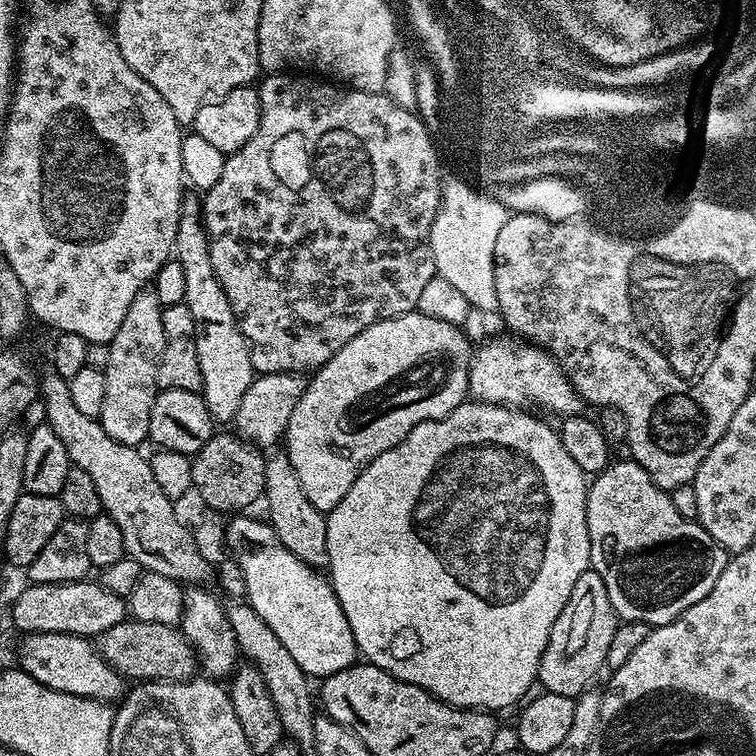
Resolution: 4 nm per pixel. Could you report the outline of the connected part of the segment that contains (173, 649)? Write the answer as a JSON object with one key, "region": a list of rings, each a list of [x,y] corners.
{"region":[[[124,619],[100,634],[95,641],[100,657],[121,676],[132,682],[146,680],[191,680],[197,675],[196,652],[179,627],[158,622]]]}

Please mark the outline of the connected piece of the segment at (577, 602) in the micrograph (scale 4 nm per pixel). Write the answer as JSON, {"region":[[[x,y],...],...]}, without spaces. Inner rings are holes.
{"region":[[[584,572],[582,578],[574,582],[574,590],[570,590],[570,598],[562,614],[558,614],[558,622],[554,622],[550,630],[546,650],[542,650],[542,662],[536,678],[544,690],[573,698],[589,691],[591,684],[588,683],[604,668],[606,650],[610,650],[617,623],[618,617],[610,602],[610,594],[606,594],[606,582],[602,582],[597,572]]]}

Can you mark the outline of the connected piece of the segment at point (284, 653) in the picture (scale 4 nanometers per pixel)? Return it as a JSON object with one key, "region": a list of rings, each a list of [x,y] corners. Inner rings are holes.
{"region":[[[232,602],[227,605],[228,621],[234,630],[236,645],[240,648],[240,656],[251,662],[262,674],[266,682],[266,690],[270,690],[270,698],[274,698],[274,710],[278,710],[278,718],[284,727],[284,736],[295,742],[301,749],[311,749],[314,738],[314,688],[310,685],[310,677],[290,658],[290,650],[278,642],[278,634],[258,618],[258,614],[247,602]]]}

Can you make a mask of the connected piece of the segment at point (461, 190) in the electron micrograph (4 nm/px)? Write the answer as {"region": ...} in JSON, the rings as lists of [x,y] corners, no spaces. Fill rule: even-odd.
{"region":[[[461,178],[445,179],[440,190],[440,209],[434,218],[434,226],[430,230],[428,247],[430,249],[430,264],[435,275],[446,278],[466,298],[471,307],[478,310],[494,311],[498,309],[498,292],[494,290],[494,242],[498,242],[498,233],[507,222],[509,209],[504,209],[500,200],[487,196],[484,192],[472,188],[469,181]]]}

